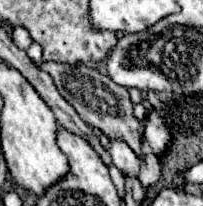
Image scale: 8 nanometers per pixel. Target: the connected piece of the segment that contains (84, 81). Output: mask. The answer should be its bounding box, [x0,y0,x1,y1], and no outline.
[40,62,142,160]

